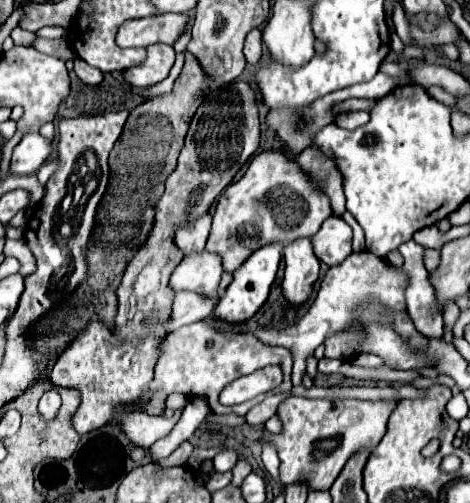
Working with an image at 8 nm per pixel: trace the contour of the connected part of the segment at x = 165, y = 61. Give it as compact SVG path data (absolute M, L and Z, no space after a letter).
M153 44L147 46L147 56L141 64L123 72L125 82L137 88L147 88L159 84L169 76L169 70L175 62L175 50L167 44Z

